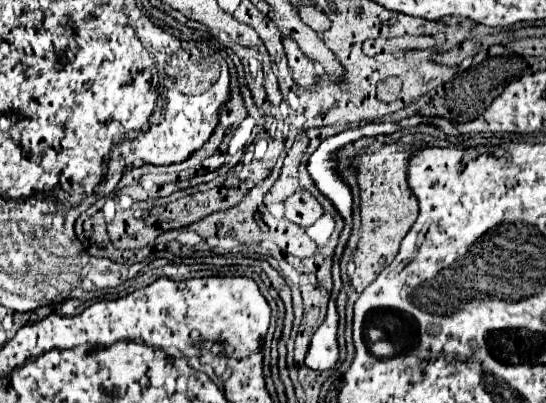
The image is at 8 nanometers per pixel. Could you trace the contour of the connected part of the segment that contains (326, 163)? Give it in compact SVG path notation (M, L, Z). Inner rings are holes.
M403 120L403 122L397 122L397 124L393 124L393 122L387 122L387 124L367 124L367 126L359 126L359 128L351 128L351 130L345 130L345 132L341 132L341 134L335 134L335 136L331 136L331 138L327 138L327 140L323 140L321 142L321 146L311 154L311 158L309 158L309 164L307 164L307 170L309 170L309 174L311 174L311 178L315 180L315 184L319 186L319 190L327 196L327 198L331 198L331 202L335 204L335 208L339 210L339 214L345 218L345 228L343 228L343 232L341 232L341 238L339 238L339 244L337 244L337 250L335 250L335 266L333 266L333 270L335 270L335 274L339 274L339 258L341 258L341 254L343 254L343 250L345 250L345 246L347 246L347 242L349 242L349 236L351 236L351 228L353 228L353 194L351 194L351 188L349 188L349 184L341 178L341 172L337 170L337 152L343 148L343 146L347 146L349 142L355 142L355 140L359 140L359 138L363 138L363 136L379 136L379 134L391 134L391 132L397 132L397 130L401 130L401 128L407 128L409 126L409 120Z

